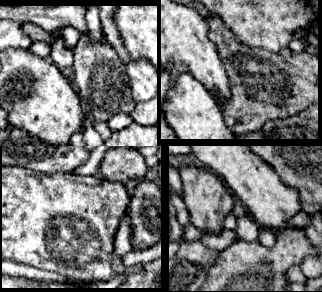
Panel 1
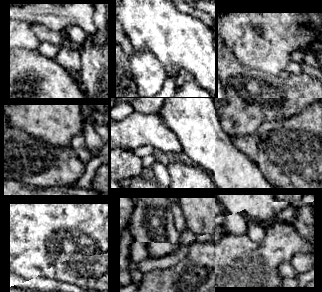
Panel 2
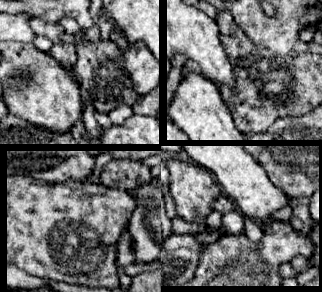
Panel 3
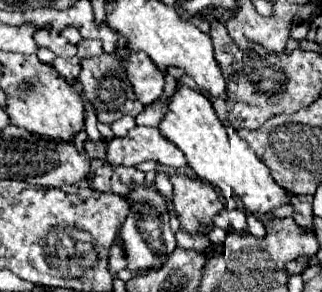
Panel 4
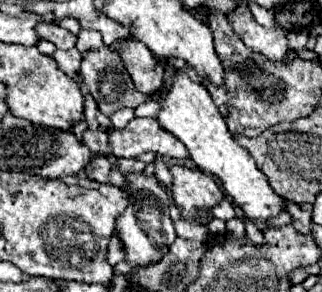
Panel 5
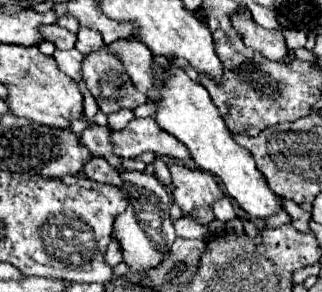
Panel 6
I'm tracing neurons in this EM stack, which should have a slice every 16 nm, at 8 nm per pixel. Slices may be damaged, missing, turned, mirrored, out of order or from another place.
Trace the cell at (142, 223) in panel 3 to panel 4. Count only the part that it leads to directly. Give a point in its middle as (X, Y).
(146, 236)

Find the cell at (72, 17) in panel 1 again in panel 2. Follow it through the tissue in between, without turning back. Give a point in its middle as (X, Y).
(57, 17)

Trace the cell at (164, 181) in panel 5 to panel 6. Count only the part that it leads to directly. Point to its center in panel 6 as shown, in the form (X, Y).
(162, 172)

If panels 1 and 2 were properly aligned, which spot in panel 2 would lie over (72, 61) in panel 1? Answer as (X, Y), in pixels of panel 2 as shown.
(79, 60)

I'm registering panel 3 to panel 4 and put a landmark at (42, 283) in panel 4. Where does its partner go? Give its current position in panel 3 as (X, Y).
(48, 278)

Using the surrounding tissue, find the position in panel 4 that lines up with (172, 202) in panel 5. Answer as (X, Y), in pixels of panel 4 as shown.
(172, 211)

